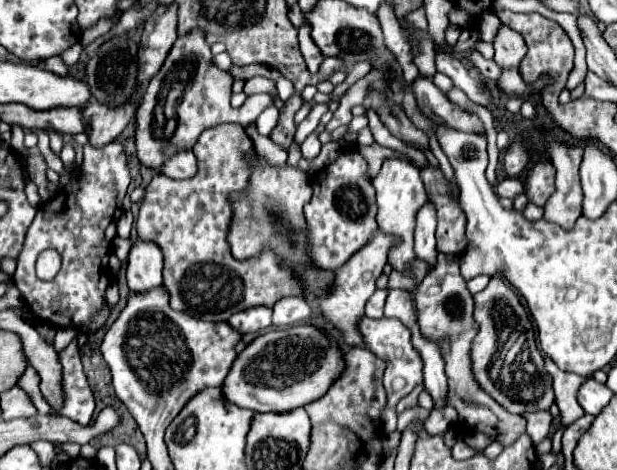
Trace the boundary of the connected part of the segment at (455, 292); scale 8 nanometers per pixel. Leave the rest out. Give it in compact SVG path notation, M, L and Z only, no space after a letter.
M439 255L437 265L433 271L423 279L423 283L415 291L415 301L419 309L419 323L421 333L429 335L429 339L437 339L441 347L441 355L445 359L445 371L449 377L449 405L453 405L459 413L459 423L481 431L485 435L495 437L501 445L509 447L515 439L525 433L527 421L521 415L511 415L509 411L501 409L493 399L489 399L475 383L469 363L469 347L477 325L473 323L473 295L467 291L465 281L459 273L459 259L455 255Z

